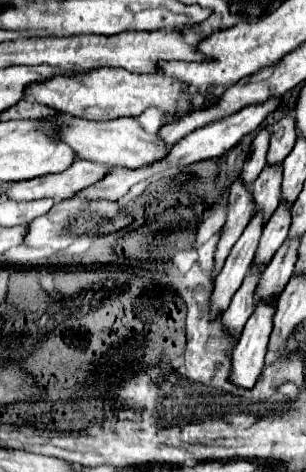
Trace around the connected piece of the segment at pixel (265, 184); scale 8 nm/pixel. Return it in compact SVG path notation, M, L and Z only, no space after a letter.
M266 164L252 182L252 194L256 210L264 210L264 220L268 220L282 196L282 164Z

